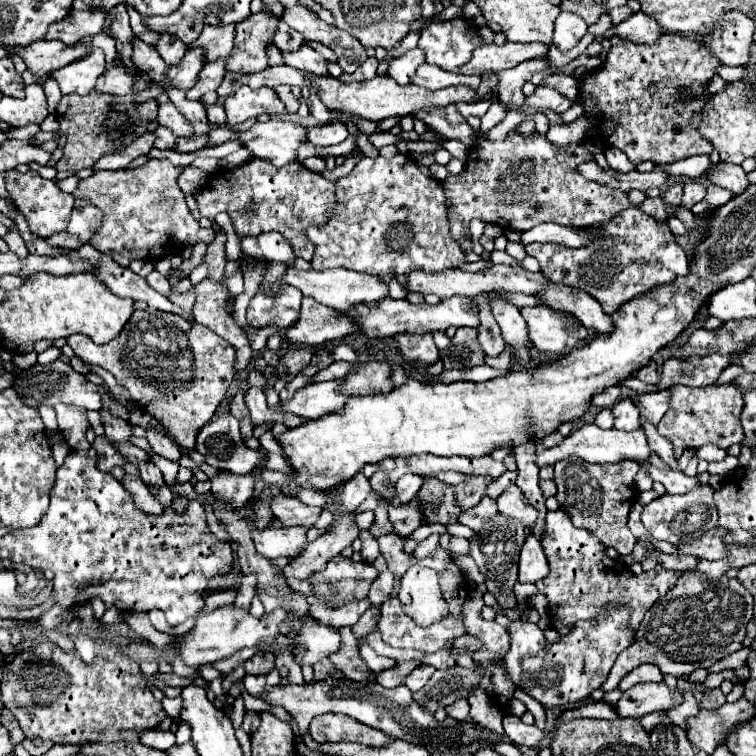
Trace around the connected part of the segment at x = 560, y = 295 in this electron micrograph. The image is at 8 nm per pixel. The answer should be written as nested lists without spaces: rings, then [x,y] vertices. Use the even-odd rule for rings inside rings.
[[[552,283],[544,293],[538,295],[544,305],[554,307],[558,311],[574,315],[586,329],[594,329],[596,333],[614,331],[614,323],[610,315],[602,311],[602,305],[584,291],[570,291],[562,283]]]

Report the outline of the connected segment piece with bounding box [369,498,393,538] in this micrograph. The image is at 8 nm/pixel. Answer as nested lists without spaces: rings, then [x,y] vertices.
[[[384,498],[384,503],[379,504],[374,510],[375,523],[370,527],[369,531],[375,538],[393,531],[393,525],[387,517],[386,506],[384,506],[385,504],[390,504],[390,501],[386,498]]]

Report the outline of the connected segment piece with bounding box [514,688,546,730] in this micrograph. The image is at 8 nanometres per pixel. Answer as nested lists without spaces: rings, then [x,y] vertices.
[[[520,688],[515,690],[514,698],[525,703],[527,710],[530,711],[535,718],[534,725],[536,725],[539,729],[544,730],[546,721],[546,710],[544,706]]]

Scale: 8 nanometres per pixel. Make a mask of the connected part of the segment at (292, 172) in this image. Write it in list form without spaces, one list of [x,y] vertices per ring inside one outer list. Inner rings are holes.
[[[250,159],[234,171],[220,169],[220,175],[212,175],[210,187],[200,191],[196,201],[202,217],[214,219],[216,213],[226,211],[240,237],[280,231],[292,245],[294,253],[310,261],[314,245],[310,245],[306,231],[308,227],[322,225],[326,219],[330,219],[336,207],[336,185],[322,173],[308,171],[302,163],[290,163],[278,169],[272,163],[266,163],[266,159]],[[250,203],[254,203],[254,211],[240,213],[240,209],[248,207]]]

